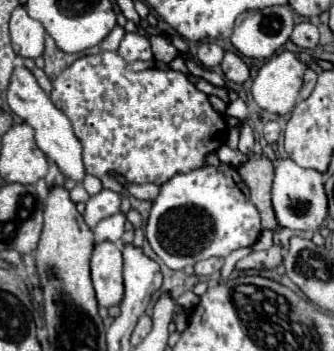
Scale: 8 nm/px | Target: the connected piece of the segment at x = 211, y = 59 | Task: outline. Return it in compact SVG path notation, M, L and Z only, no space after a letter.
M202 43L198 49L198 61L208 69L220 65L222 57L224 57L224 49L218 47L216 43Z

